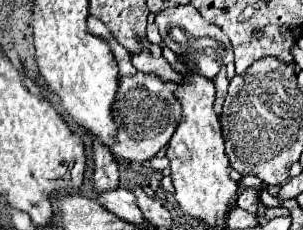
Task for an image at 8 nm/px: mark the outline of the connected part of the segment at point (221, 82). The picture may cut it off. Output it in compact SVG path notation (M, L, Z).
M221 66L219 74L213 78L215 86L217 86L217 94L215 94L215 112L219 114L221 112L221 106L223 106L223 100L227 96L227 86L229 86L229 80L225 76L225 66Z

